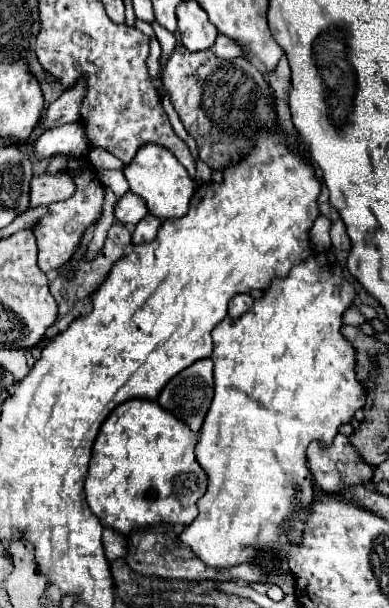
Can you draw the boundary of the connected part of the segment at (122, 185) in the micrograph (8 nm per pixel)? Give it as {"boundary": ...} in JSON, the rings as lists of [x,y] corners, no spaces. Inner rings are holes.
{"boundary":[[[100,169],[98,171],[98,179],[110,187],[118,197],[122,197],[126,191],[128,191],[128,181],[124,177],[122,171],[106,171],[106,169]]]}

